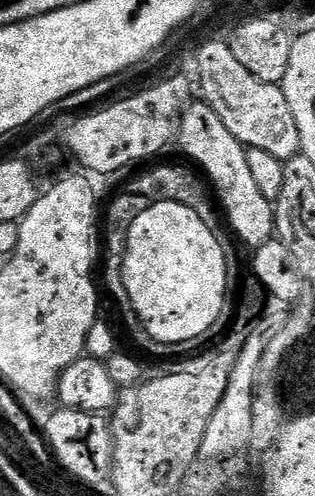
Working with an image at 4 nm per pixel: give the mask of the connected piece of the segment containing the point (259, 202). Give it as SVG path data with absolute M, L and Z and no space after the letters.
M192 101L184 108L178 128L179 143L181 149L193 159L191 162L203 172L207 182L214 188L231 234L239 242L241 239L249 249L261 247L273 238L273 200L262 197L258 184L255 183L254 176L250 173L250 165L246 165L248 152L245 146L235 139L229 129L226 129L222 118L206 102Z

